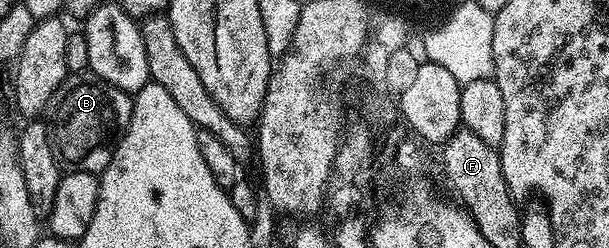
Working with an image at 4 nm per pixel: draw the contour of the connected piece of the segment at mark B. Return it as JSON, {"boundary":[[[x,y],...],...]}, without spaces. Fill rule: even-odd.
{"boundary":[[[89,72],[71,73],[60,84],[60,88],[48,100],[50,118],[48,129],[50,141],[61,161],[74,162],[77,169],[86,172],[84,156],[92,152],[92,148],[100,148],[109,136],[109,124],[117,132],[125,131],[126,125],[134,111],[134,103],[128,97],[127,91],[108,84],[104,79],[98,78]],[[58,126],[70,126],[70,130],[62,130],[62,138],[58,138]],[[102,126],[102,127],[101,127]]]}

